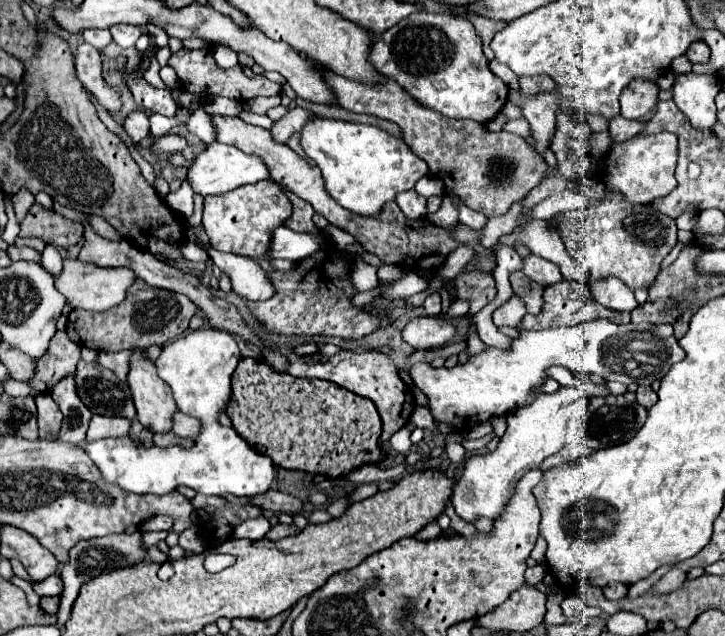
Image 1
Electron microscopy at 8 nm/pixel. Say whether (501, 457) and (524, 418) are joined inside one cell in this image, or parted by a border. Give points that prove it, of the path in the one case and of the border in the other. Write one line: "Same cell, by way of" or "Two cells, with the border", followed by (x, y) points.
Same cell, by way of (515, 437)

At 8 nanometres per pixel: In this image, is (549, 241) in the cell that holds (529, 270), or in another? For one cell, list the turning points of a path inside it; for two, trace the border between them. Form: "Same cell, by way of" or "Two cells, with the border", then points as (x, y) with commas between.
Two cells, with the border (531, 253), (534, 253), (535, 255), (541, 256), (542, 258), (545, 258), (546, 260), (553, 262), (556, 266), (558, 266), (562, 277)

